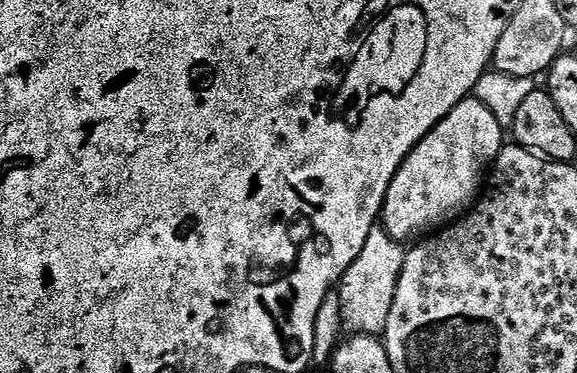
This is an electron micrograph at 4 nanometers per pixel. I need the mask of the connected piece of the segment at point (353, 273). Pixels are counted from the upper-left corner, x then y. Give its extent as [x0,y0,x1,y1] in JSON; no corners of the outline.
[339,226,403,337]

